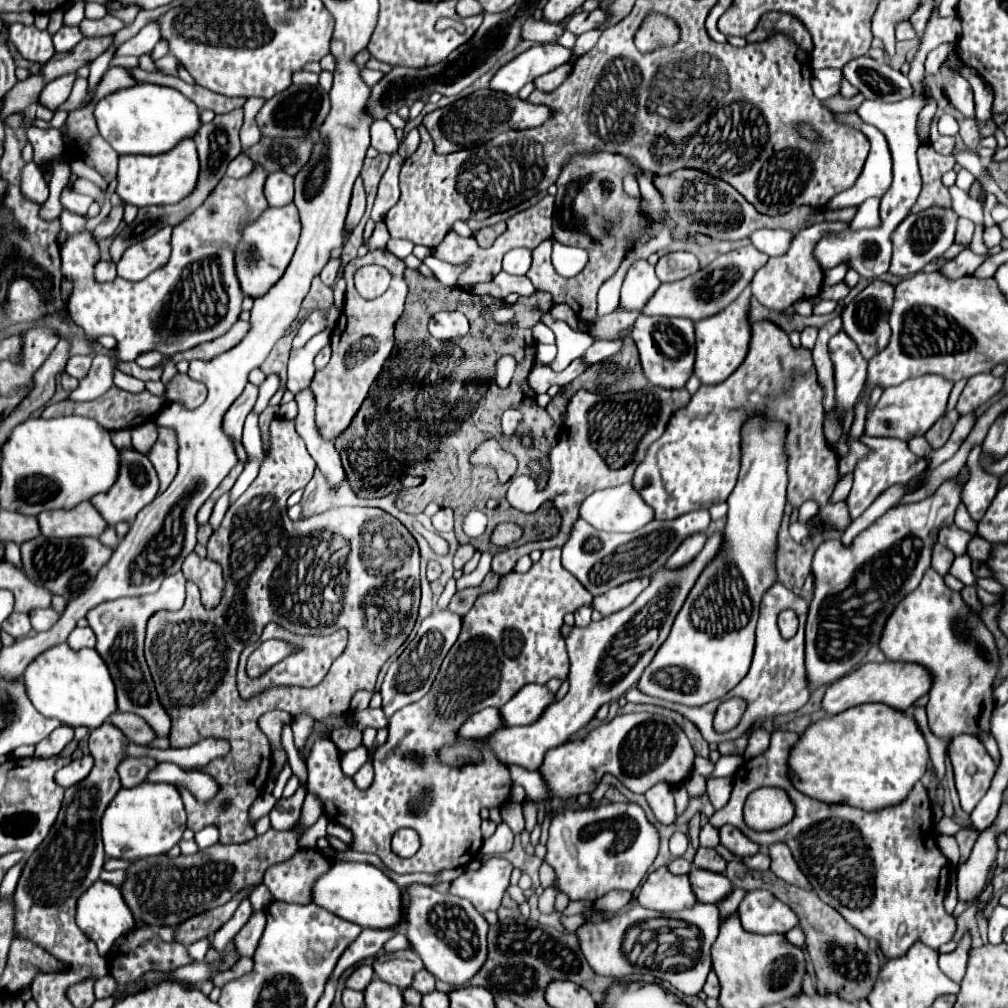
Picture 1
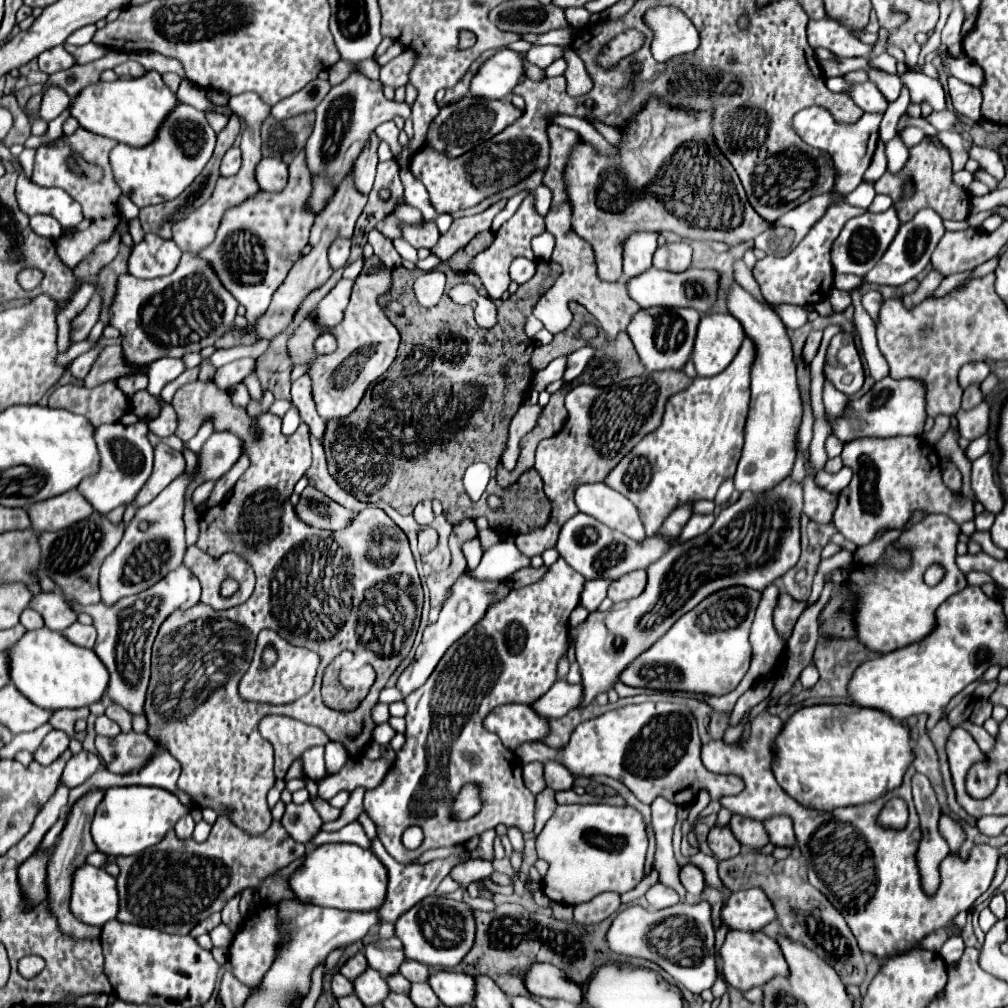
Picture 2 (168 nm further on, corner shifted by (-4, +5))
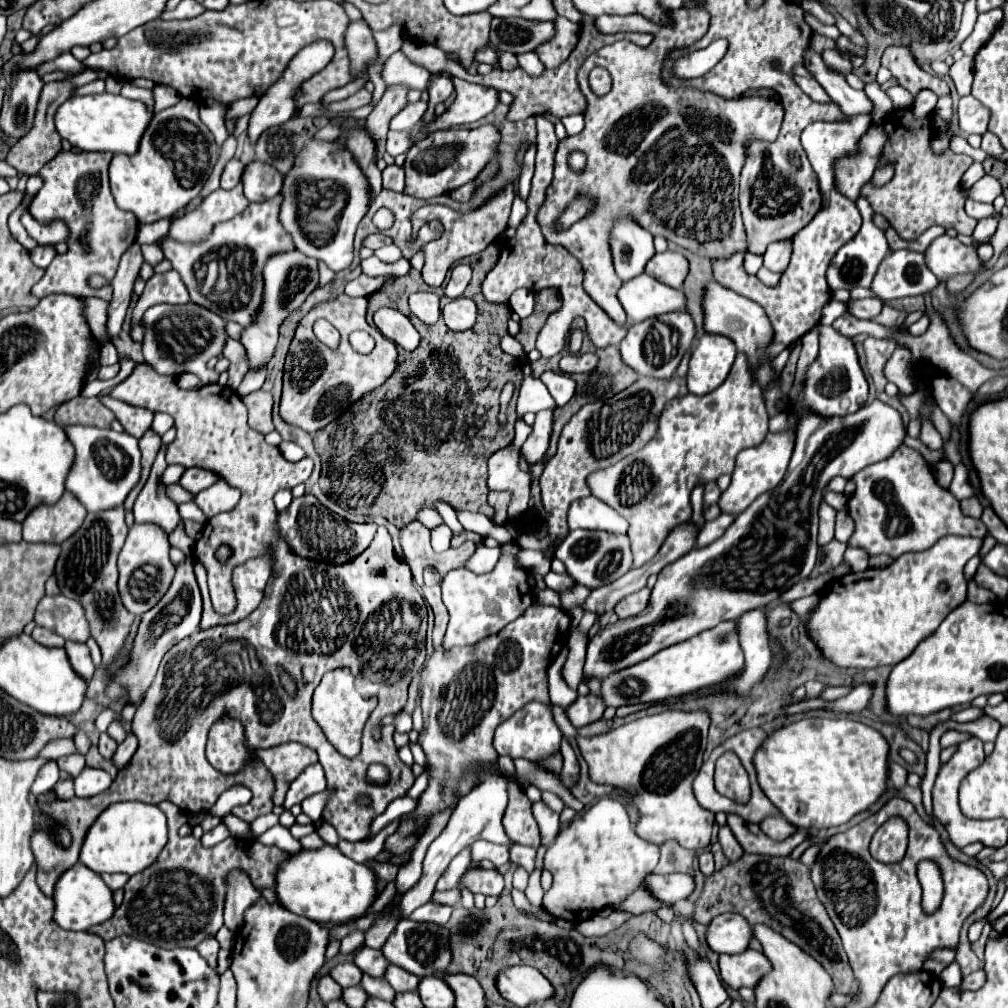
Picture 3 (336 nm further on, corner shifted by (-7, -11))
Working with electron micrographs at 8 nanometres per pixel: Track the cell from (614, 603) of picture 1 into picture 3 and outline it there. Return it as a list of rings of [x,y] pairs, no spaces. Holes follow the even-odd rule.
[[[641,588],[639,592],[625,596],[625,598],[615,606],[615,614],[617,614],[619,618],[627,618],[627,616],[633,616],[633,614],[639,614],[639,612],[647,606],[649,594],[651,594],[649,588]]]

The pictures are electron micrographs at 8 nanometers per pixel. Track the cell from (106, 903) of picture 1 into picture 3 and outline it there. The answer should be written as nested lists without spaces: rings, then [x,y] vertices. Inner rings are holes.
[[[77,862],[57,880],[53,900],[55,900],[55,922],[65,930],[75,930],[75,932],[89,930],[91,926],[103,924],[115,912],[113,892],[107,888],[107,884],[101,880],[99,874],[95,874],[81,862]]]

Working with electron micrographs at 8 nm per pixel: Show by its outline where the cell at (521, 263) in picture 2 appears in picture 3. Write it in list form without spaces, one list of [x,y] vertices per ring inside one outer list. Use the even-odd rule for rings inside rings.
[[[517,288],[511,294],[509,306],[513,312],[517,312],[521,318],[527,318],[533,312],[533,292],[527,288]]]

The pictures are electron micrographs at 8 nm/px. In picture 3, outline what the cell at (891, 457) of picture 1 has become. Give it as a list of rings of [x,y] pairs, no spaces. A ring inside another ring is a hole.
[[[897,448],[895,456],[859,470],[853,478],[855,492],[847,502],[847,512],[855,522],[855,530],[847,546],[863,548],[869,556],[887,554],[899,558],[903,552],[921,552],[947,534],[983,538],[985,524],[961,512],[959,500],[933,476],[927,460],[913,448]]]

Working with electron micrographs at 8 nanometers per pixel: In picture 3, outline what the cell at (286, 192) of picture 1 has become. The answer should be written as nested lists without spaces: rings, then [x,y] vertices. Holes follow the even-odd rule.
[[[253,162],[245,166],[243,188],[249,202],[265,202],[277,196],[283,188],[283,176],[269,164]]]

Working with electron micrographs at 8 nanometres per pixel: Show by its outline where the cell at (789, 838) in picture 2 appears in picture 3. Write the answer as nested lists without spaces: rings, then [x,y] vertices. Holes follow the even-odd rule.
[[[773,816],[773,818],[767,818],[767,820],[763,820],[763,824],[759,824],[761,826],[761,830],[769,836],[769,838],[773,838],[773,840],[787,840],[789,836],[793,836],[795,834],[795,826],[793,824],[789,824],[787,820],[783,820],[781,816]]]

